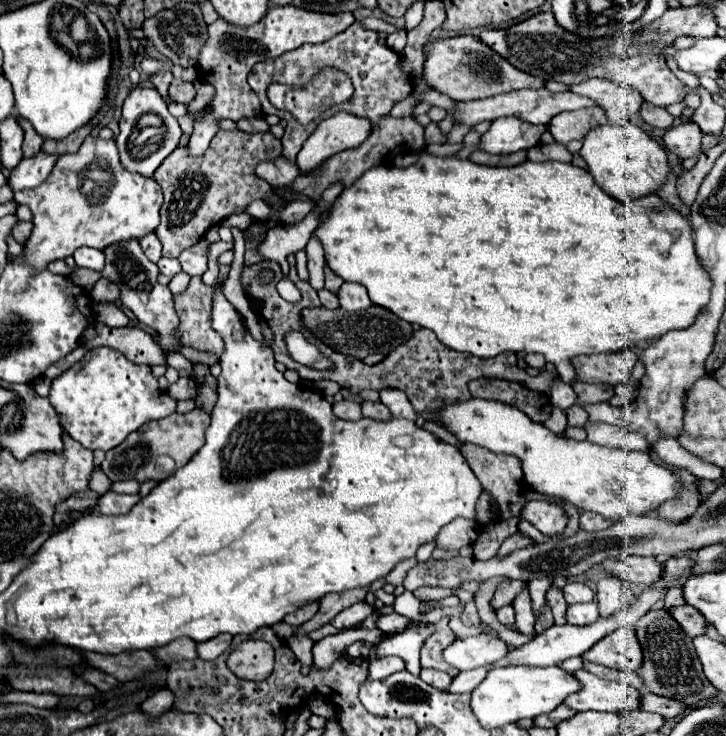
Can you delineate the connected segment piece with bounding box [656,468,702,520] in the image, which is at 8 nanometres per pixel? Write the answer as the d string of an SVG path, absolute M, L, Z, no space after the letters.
M674 470L676 476L680 476L680 480L684 480L684 484L688 484L688 488L684 488L684 492L680 496L676 496L676 500L668 500L660 506L660 512L656 512L656 516L666 518L666 520L686 520L688 516L692 516L692 512L696 512L698 504L700 504L700 488L698 488L698 478L688 472L688 470Z

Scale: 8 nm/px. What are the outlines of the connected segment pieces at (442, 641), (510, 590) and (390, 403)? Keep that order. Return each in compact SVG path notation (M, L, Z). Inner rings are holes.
M444 616L442 620L436 622L436 632L424 640L424 644L420 648L420 658L422 658L422 668L444 670L446 674L450 674L454 678L454 676L458 676L458 668L448 666L448 662L444 662L444 658L442 658L444 648L448 648L448 644L452 644L456 640L448 622L450 622L448 616Z
M504 580L502 584L498 584L494 600L492 600L492 608L498 610L504 604L512 604L512 600L516 598L516 594L524 588L526 584L522 584L520 580Z
M392 388L380 390L380 400L388 406L392 416L416 422L416 412L414 412L412 404L408 402L408 398L406 398L406 394L402 390L392 390Z

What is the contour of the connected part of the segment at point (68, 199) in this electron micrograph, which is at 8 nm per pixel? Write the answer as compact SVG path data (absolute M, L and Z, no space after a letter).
M88 136L78 152L62 154L44 180L44 184L36 186L34 190L18 190L14 192L14 200L18 204L28 204L32 210L32 236L28 240L26 252L22 256L24 262L32 264L36 270L44 270L48 262L72 256L76 248L90 246L96 250L104 250L112 244L120 244L124 240L140 240L148 232L154 232L160 224L160 206L162 194L154 182L148 182L144 176L128 172L122 168L118 158L118 148L114 140L102 140L98 136Z

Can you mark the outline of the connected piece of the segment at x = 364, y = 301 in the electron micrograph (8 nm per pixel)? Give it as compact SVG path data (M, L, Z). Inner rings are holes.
M348 282L342 284L338 298L340 298L340 306L346 312L360 312L360 310L368 310L368 306L372 306L368 292L362 284L348 284Z

